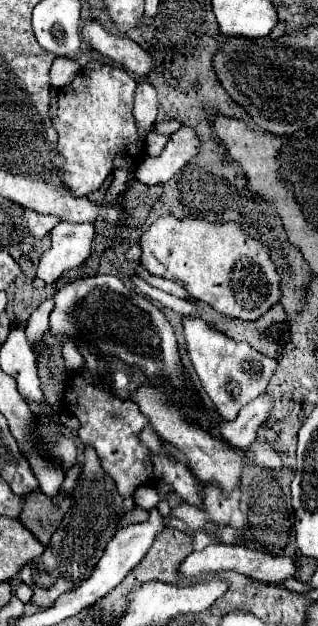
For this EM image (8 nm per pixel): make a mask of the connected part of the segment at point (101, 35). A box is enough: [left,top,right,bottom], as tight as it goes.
[82,19,154,77]

